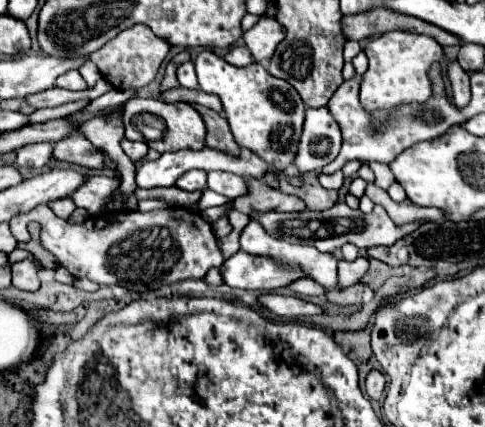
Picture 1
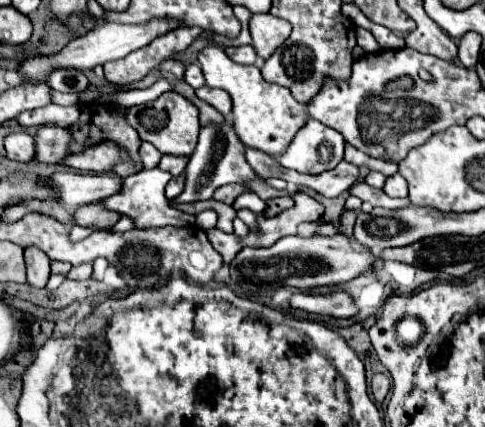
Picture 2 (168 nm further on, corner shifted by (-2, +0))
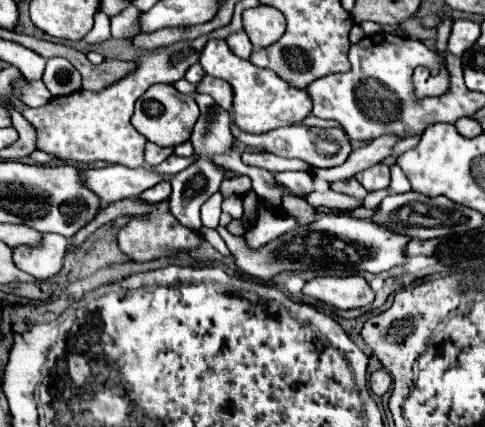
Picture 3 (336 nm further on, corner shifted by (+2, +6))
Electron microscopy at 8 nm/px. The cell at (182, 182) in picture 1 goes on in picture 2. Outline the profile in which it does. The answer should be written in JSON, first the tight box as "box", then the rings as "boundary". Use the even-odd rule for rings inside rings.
{"box":[165,176,185,200],"boundary":[[[177,176],[177,178],[173,178],[173,180],[167,184],[167,188],[165,188],[165,196],[167,196],[167,200],[177,198],[177,196],[181,194],[183,188],[185,188],[185,176]]]}

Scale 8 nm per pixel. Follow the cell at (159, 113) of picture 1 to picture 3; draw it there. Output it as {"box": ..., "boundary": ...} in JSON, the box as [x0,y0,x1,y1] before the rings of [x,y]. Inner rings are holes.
{"box":[131,84,199,146],"boundary":[[[153,84],[135,104],[135,114],[131,118],[131,124],[153,144],[157,146],[177,146],[189,140],[191,130],[199,118],[199,108],[197,102],[187,96],[177,92],[171,84]]]}

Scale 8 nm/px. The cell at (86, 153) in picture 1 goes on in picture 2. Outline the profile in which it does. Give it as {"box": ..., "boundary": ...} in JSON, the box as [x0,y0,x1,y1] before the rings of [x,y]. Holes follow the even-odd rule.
{"box":[35,124,71,162],"boundary":[[[43,124],[35,132],[35,140],[37,140],[35,160],[39,160],[39,162],[61,162],[63,156],[67,154],[71,134],[67,132],[67,128]]]}

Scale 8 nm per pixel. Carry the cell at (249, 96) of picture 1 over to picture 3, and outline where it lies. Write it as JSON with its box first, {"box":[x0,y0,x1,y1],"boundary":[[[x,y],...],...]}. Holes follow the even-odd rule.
{"box":[201,40,311,134],"boundary":[[[209,40],[207,46],[201,52],[201,66],[203,70],[213,78],[223,78],[231,84],[233,92],[233,122],[239,130],[249,134],[261,134],[269,132],[273,128],[291,126],[307,118],[311,112],[309,96],[303,90],[291,88],[287,82],[283,82],[273,70],[261,70],[253,66],[249,60],[241,60],[233,56],[233,52],[227,48],[225,40]]]}

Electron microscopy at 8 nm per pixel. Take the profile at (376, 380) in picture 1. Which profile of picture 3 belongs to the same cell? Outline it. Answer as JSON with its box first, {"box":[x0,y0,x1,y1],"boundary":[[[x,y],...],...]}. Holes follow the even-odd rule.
{"box":[369,370,391,396],"boundary":[[[377,370],[377,372],[373,372],[371,378],[369,378],[369,386],[371,386],[371,390],[373,390],[377,396],[383,396],[383,394],[389,390],[389,386],[391,386],[391,376],[389,376],[389,372],[387,372],[387,370]]]}

